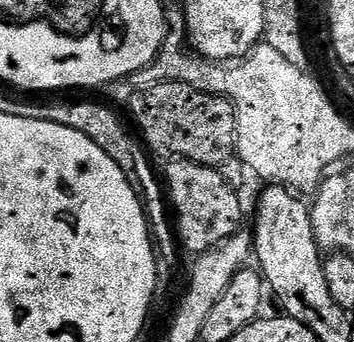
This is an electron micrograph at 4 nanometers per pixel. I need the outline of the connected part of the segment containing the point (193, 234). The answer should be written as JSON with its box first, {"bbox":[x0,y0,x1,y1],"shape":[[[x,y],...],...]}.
{"bbox":[167,160,243,247],"shape":[[[172,160],[167,169],[169,201],[179,212],[177,233],[187,245],[203,244],[211,247],[217,238],[226,239],[240,228],[239,220],[243,217],[243,209],[239,206],[239,197],[231,190],[231,185],[222,177],[218,168],[209,165],[194,165],[191,161]]]}

